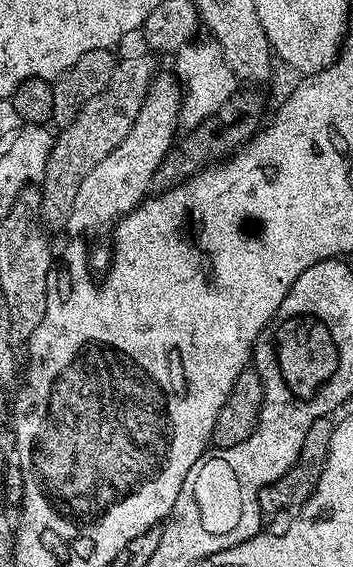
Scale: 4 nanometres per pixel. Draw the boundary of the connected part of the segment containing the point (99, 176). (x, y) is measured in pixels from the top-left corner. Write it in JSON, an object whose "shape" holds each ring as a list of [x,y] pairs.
{"shape":[[[157,75],[152,78],[152,86],[148,88],[142,111],[138,111],[138,119],[134,119],[134,127],[130,127],[130,135],[126,135],[126,139],[122,139],[122,143],[82,179],[82,187],[78,187],[78,195],[74,195],[74,207],[70,207],[66,222],[66,229],[72,232],[73,238],[87,238],[87,233],[96,233],[99,229],[111,230],[120,218],[149,196],[151,177],[172,149],[177,140],[176,125],[181,124],[182,89],[169,77]]]}

